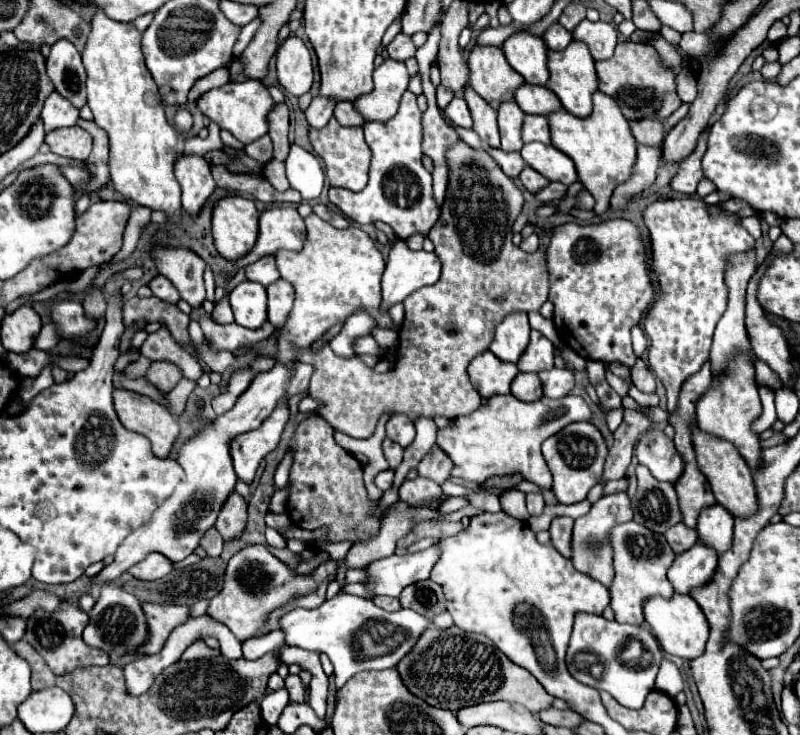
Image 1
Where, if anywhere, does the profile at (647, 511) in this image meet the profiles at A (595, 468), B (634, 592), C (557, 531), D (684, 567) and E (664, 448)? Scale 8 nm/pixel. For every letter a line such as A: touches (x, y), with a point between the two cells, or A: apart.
A: apart
B: touches (647, 527)
C: apart
D: apart
E: touches (653, 475)

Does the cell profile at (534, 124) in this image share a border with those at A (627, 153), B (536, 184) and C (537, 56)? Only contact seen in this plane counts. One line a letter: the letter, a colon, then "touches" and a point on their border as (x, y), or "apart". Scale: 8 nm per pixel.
A: touches (549, 130)
B: apart
C: apart

